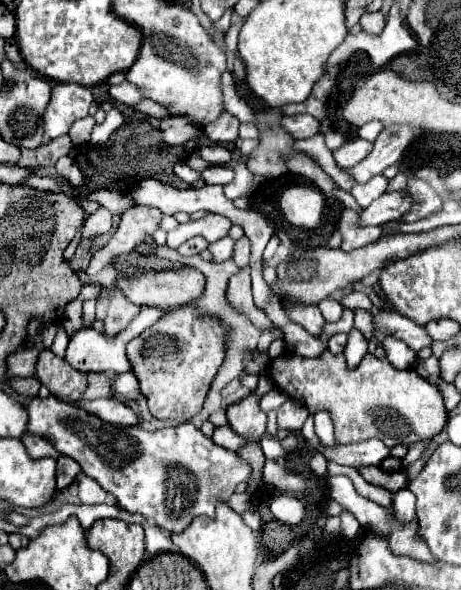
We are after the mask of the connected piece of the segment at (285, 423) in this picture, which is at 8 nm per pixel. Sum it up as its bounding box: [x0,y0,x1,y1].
[277,401,309,429]

